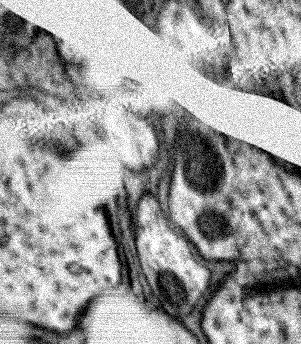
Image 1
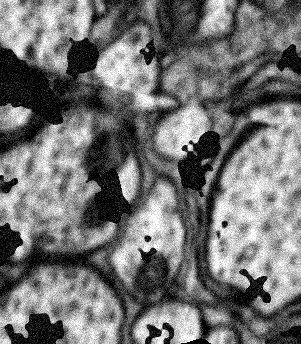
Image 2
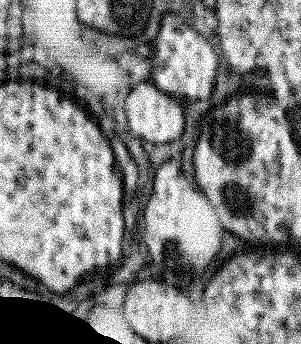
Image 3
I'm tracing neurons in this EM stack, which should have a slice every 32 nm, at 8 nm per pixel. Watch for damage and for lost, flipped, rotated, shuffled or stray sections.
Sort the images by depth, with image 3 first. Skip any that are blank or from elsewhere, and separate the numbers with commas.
3, 2, 1

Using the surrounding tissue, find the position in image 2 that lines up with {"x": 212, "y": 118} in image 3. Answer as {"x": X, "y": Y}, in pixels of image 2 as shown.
{"x": 122, "y": 134}

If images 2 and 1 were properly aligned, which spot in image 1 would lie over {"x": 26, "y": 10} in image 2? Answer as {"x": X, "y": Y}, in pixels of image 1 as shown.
{"x": 293, "y": 7}

